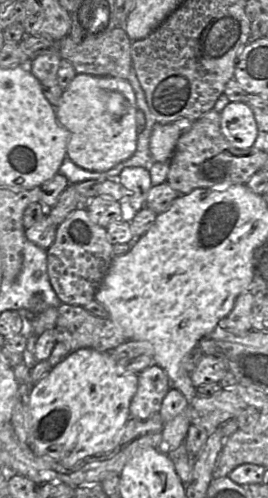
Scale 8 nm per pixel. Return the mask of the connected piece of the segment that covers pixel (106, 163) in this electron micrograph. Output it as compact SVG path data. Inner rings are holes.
M76 74L55 110L58 122L69 132L66 155L79 167L104 172L135 153L138 106L128 79Z

